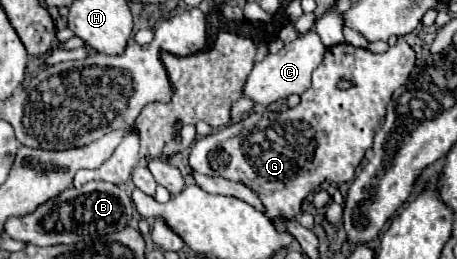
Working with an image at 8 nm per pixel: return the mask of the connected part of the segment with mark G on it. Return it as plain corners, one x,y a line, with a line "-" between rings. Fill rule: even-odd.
400,37
394,47
386,53
372,53
368,49
356,49
346,43
334,45
326,51
324,61
312,73
312,85
302,95
302,101
294,109
286,109
280,113
266,111
262,115
252,113
240,123
228,125
220,131
214,131
206,137
198,137
190,149
190,167
198,173
224,177
230,181
244,183
252,189
252,193
262,201
264,215
274,219
294,219
300,213
302,201
316,191
324,181
330,183
346,183
354,177
356,167
364,159
366,149
372,147
374,133
378,131
380,123
384,123
386,105
392,93
408,79
410,71
414,69
416,53
412,47
-
340,79
348,79
352,85
340,89

